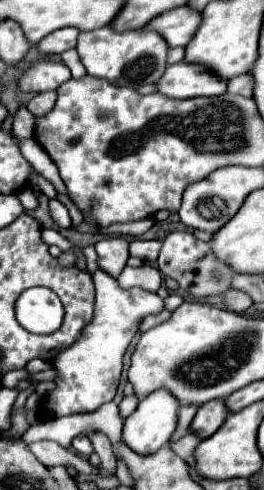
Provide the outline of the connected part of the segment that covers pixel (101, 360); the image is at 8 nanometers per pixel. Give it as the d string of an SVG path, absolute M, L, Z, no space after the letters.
M98 269L92 275L92 279L96 287L94 319L84 329L82 337L54 359L56 389L44 399L46 411L48 411L46 419L54 419L54 415L62 417L62 415L74 415L74 413L90 413L90 411L96 411L100 405L112 401L118 389L124 353L132 337L136 335L140 321L146 315L152 315L164 309L162 299L156 293L140 287L122 289L118 281L102 269Z

